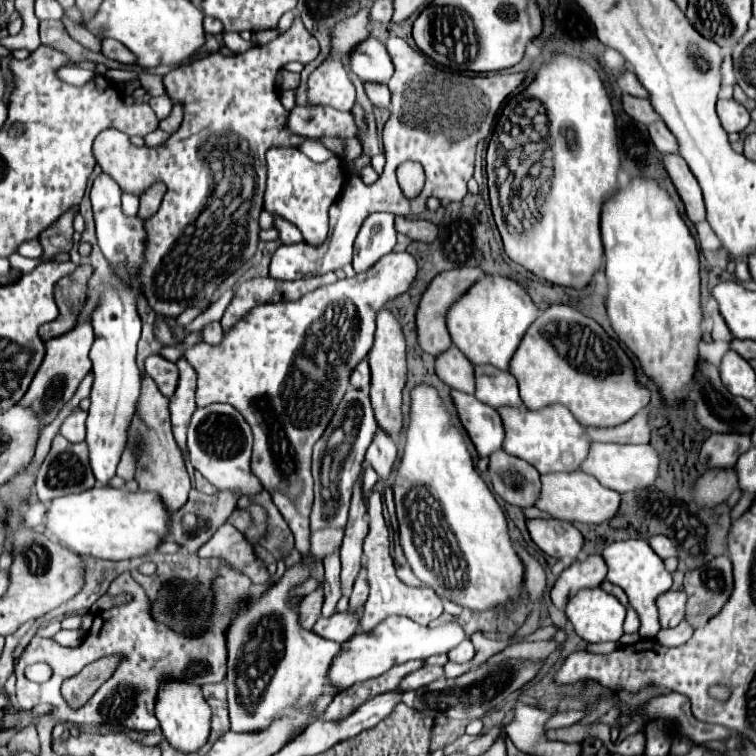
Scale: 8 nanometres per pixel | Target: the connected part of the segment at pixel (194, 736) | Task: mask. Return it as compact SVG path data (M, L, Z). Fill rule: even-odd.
M167 679L165 685L159 685L157 703L155 703L155 715L157 715L159 723L161 723L163 735L171 743L171 747L183 751L185 755L199 751L209 739L211 707L207 705L199 685L191 685L191 683L183 683L183 681L175 681L175 679L169 681Z

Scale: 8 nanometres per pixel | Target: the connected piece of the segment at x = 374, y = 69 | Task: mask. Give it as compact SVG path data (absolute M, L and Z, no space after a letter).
M367 37L351 49L349 65L363 81L387 83L393 77L393 63L385 45L373 37Z

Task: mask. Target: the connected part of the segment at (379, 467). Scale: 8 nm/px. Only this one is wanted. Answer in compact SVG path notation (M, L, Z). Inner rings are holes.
M381 429L375 433L375 439L373 443L369 445L367 449L367 463L373 465L373 469L377 471L379 479L387 481L393 467L395 467L395 461L397 461L397 447L393 443L391 437L387 437L387 433L383 433Z

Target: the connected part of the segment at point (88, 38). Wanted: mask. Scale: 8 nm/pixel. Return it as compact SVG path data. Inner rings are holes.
M61 17L61 21L63 21L63 25L67 27L67 31L69 31L69 35L77 41L77 43L81 43L83 47L87 47L87 49L91 49L91 51L95 51L95 53L101 53L101 43L95 39L95 35L87 29L87 27L83 27L83 25L77 25L77 23L73 23L69 17Z

